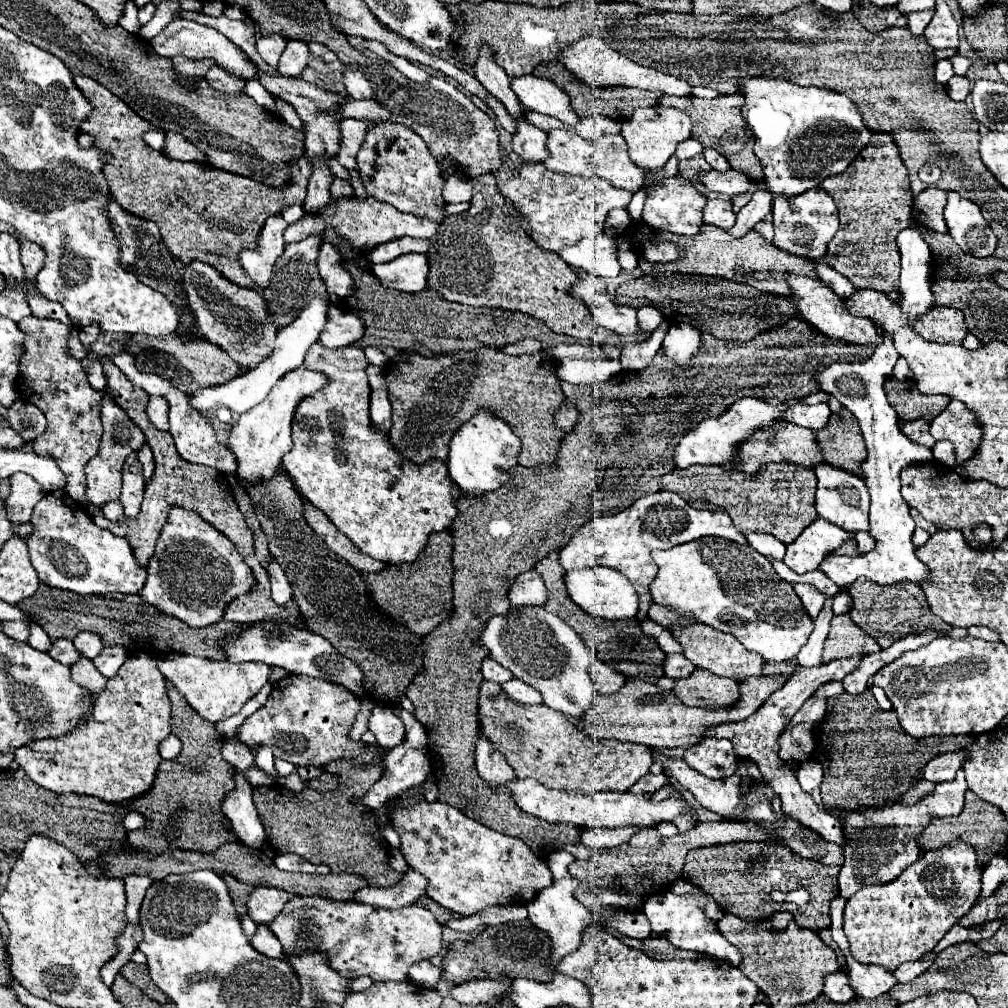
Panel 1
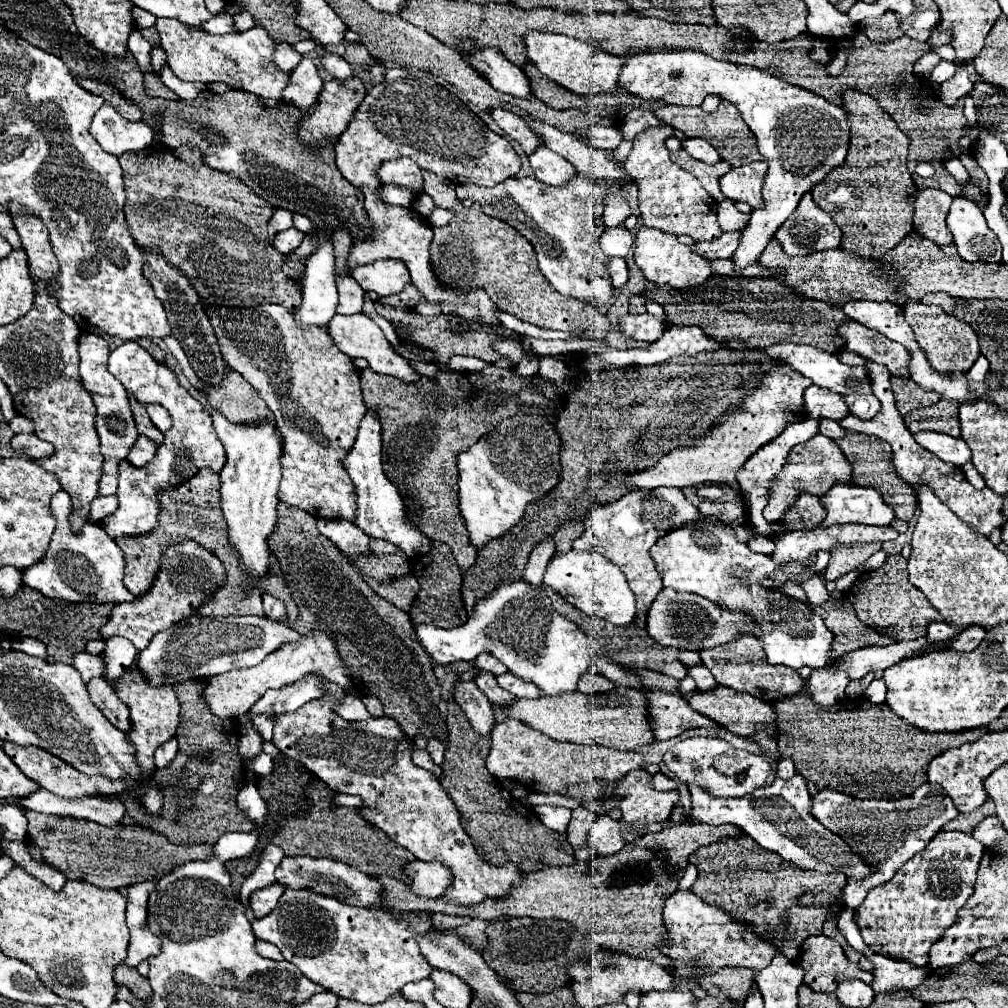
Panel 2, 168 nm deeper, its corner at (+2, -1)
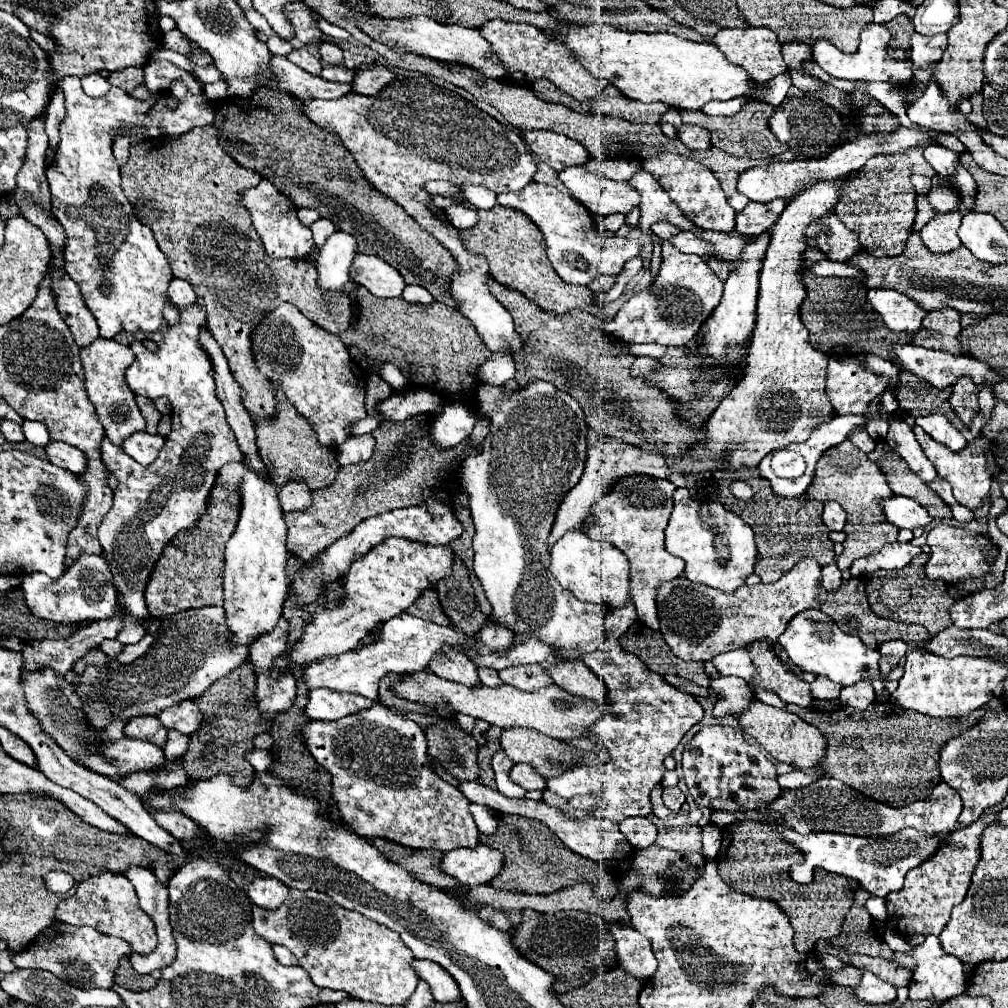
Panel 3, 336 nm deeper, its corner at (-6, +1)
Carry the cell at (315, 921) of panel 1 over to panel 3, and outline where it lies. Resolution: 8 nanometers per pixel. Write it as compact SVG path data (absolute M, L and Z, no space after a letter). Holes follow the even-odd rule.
M291 889L287 901L275 911L253 905L253 927L255 927L257 935L261 935L271 945L275 945L275 943L283 945L291 953L295 953L295 957L299 959L299 965L309 971L313 983L319 987L341 989L341 991L349 993L351 997L357 997L361 1001L381 1003L381 1005L403 1005L405 999L417 987L419 979L411 967L411 961L415 957L411 955L411 949L403 945L399 933L383 927L381 923L375 923L373 919L367 919L365 915L361 915L357 911L339 907L331 897L327 897L321 891Z

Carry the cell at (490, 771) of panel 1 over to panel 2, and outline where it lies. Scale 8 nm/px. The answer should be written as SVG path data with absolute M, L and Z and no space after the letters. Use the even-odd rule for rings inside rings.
M465 681L465 683L457 685L455 701L459 703L463 713L467 715L475 733L481 737L491 737L491 731L495 727L493 707L473 681Z

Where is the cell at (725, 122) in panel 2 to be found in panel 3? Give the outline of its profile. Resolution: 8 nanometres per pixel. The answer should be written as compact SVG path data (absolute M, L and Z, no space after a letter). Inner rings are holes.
M757 105L755 107L745 107L745 111L733 115L733 117L709 117L703 111L681 111L683 123L691 123L691 125L699 125L703 129L707 129L711 133L711 143L713 147L719 147L723 151L727 151L729 155L735 157L769 157L769 155L781 155L787 151L785 143L775 141L775 135L769 131L767 127L767 117L771 115L769 105L763 105L763 119L755 115Z

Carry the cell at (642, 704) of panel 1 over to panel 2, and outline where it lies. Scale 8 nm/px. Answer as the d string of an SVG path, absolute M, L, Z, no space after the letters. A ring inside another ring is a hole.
M619 687L605 693L595 693L595 695L585 695L579 691L571 695L559 695L559 697L541 695L539 699L519 699L509 709L501 709L493 705L493 711L495 711L497 723L513 717L531 725L533 729L539 729L541 733L549 735L555 741L603 745L603 747L621 749L621 751L633 751L637 747L657 743L653 731L649 729L647 693L631 687Z

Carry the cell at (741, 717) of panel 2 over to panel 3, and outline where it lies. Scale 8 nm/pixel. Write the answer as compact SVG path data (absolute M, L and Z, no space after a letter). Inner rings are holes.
M753 701L751 707L737 715L741 727L751 735L763 749L767 749L777 761L795 765L799 769L809 769L821 765L827 755L827 737L813 725L805 723L799 715L789 713L787 709L777 709L761 701Z

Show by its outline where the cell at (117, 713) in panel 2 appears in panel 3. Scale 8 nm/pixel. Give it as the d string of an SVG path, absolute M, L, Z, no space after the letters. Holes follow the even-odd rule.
M135 717L127 723L125 733L133 739L155 743L157 747L163 747L167 741L167 729L161 725L157 717Z

